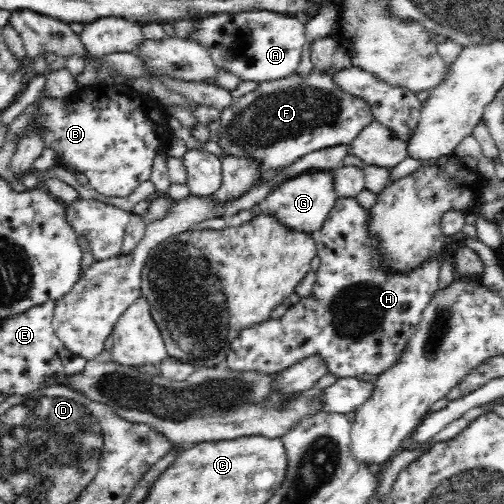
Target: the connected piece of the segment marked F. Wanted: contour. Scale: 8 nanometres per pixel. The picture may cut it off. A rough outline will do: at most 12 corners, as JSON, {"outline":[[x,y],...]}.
{"outline":[[313,70],[221,112],[223,156],[270,174],[348,147],[372,106]]}

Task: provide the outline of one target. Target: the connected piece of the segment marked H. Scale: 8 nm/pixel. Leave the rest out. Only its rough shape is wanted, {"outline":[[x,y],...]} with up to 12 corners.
{"outline":[[337,200],[312,239],[313,293],[244,330],[234,370],[320,354],[339,378],[400,361],[438,257],[388,273],[367,212]]}

